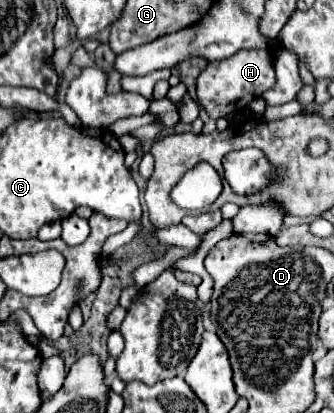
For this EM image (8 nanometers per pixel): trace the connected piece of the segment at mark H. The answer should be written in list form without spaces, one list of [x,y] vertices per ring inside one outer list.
[[[240,50],[238,54],[210,62],[208,68],[198,76],[198,100],[202,108],[212,116],[212,118],[222,118],[232,114],[234,110],[244,110],[254,98],[262,96],[266,90],[270,90],[276,82],[274,76],[274,62],[268,52],[262,50]]]

